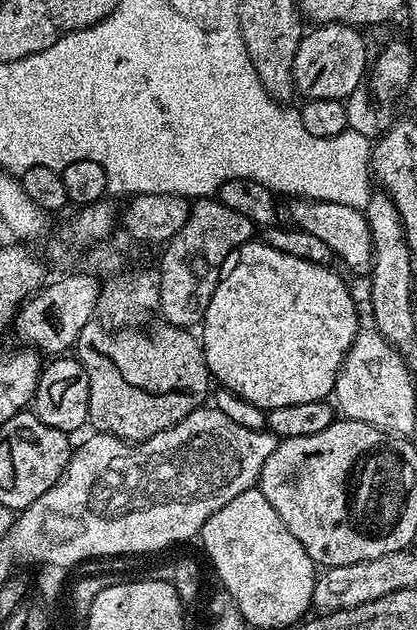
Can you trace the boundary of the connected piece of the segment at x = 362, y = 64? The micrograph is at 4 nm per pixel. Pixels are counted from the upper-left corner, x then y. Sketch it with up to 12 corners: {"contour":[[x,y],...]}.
{"contour":[[342,22],[302,35],[291,80],[304,99],[347,100],[369,70]]}

